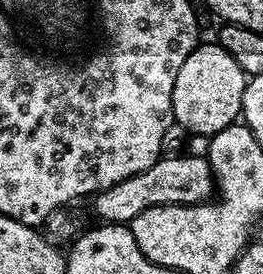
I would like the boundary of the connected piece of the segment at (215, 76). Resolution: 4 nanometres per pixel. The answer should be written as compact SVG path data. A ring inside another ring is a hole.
M216 43L198 44L196 49L187 55L179 75L175 75L173 92L173 120L179 126L190 129L193 133L212 135L223 131L223 127L234 124L241 117L241 104L247 74Z

